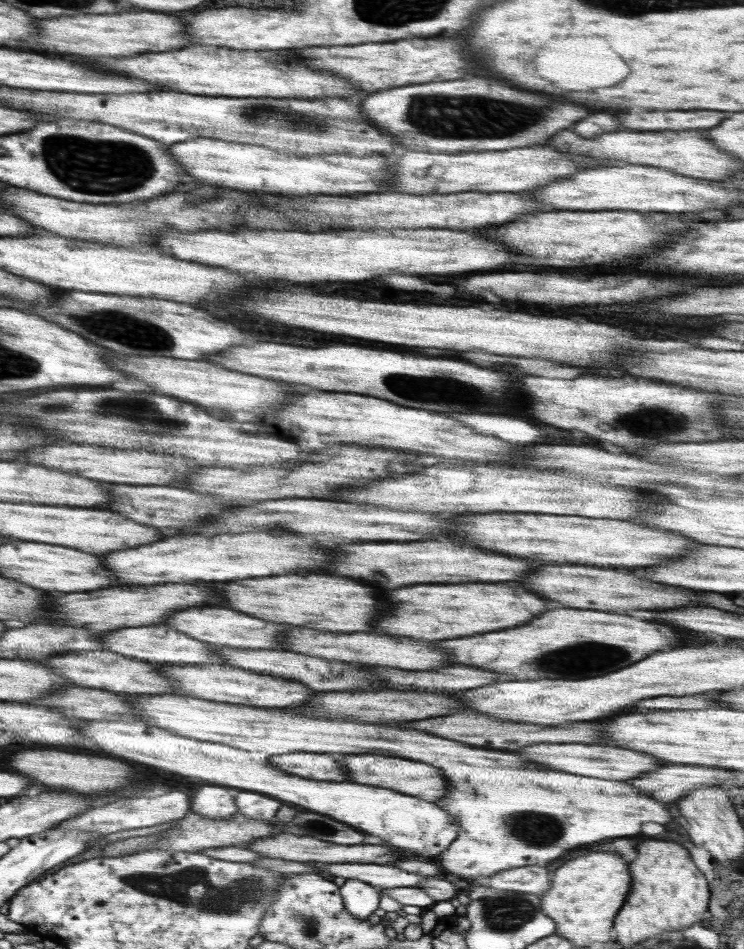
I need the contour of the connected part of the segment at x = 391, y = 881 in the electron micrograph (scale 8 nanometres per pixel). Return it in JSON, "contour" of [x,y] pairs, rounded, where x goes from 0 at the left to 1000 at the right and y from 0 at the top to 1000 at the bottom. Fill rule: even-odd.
{"contour":[[[430,910],[430,921],[440,924],[481,925],[508,937],[538,936],[538,934],[562,935],[574,923],[548,921],[535,917],[532,911],[522,910]]]}

